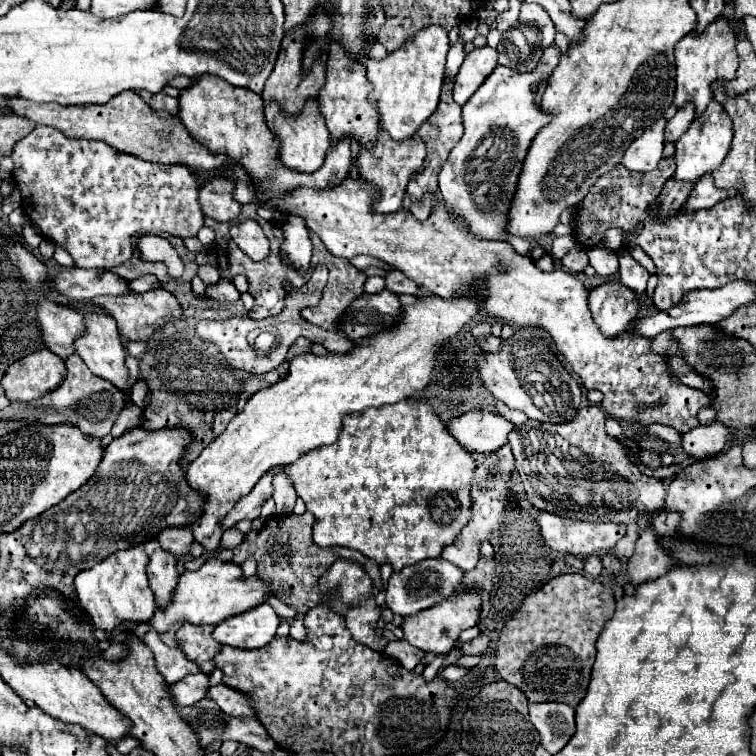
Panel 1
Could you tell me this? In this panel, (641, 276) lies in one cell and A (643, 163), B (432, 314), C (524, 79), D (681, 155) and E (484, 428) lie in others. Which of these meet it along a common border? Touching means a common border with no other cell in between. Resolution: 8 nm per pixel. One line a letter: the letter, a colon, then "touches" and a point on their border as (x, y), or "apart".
A: apart
B: apart
C: apart
D: apart
E: apart

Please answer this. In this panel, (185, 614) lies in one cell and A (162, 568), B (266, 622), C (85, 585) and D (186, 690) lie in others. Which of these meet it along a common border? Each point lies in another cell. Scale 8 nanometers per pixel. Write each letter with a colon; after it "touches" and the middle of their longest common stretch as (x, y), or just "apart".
A: touches (171, 594)
B: touches (241, 612)
C: touches (153, 614)
D: apart

